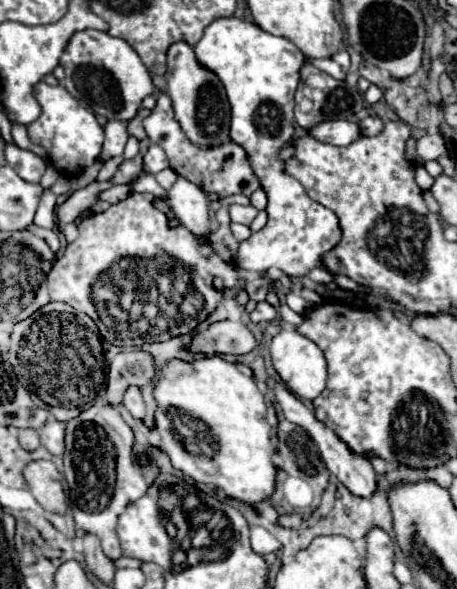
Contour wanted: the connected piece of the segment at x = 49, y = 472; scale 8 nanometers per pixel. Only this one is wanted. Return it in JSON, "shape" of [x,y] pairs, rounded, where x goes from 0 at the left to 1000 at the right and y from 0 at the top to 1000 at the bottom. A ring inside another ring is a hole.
{"shape":[[[68,783],[50,796],[50,810],[77,851],[107,871],[138,874],[147,868],[147,844],[133,823],[133,803],[112,783]]]}

